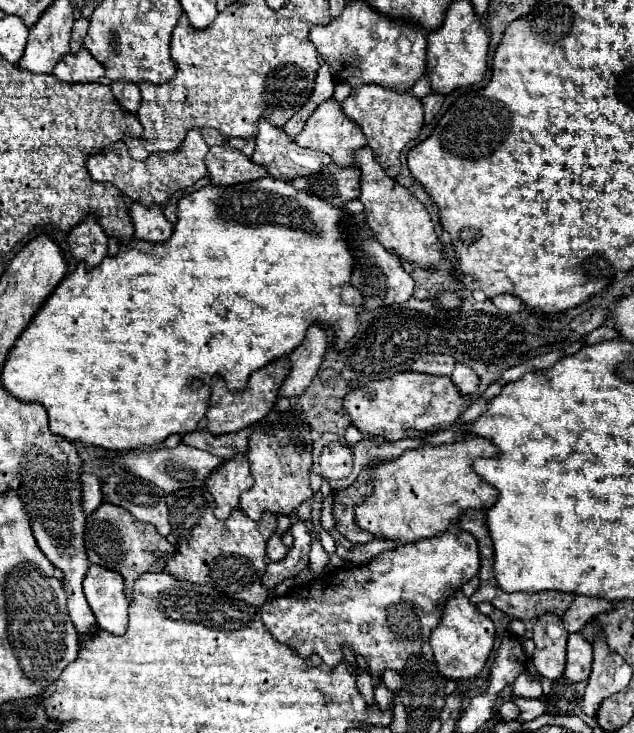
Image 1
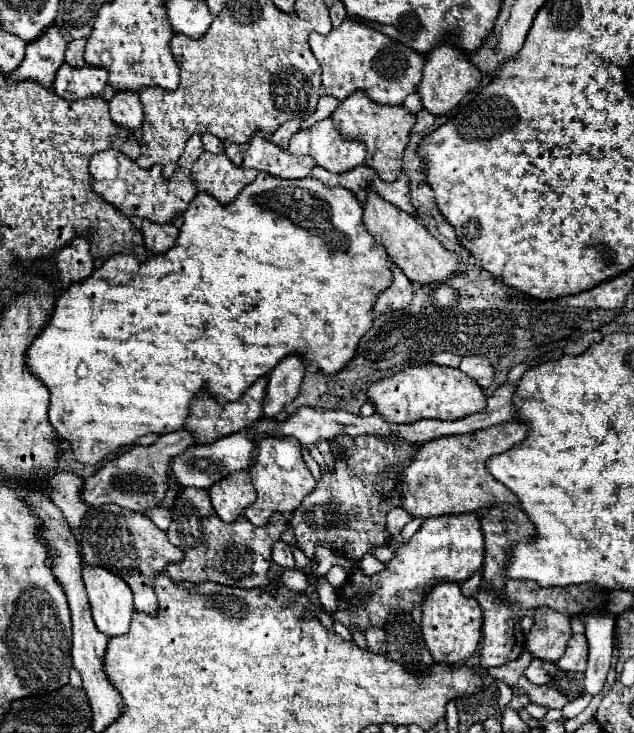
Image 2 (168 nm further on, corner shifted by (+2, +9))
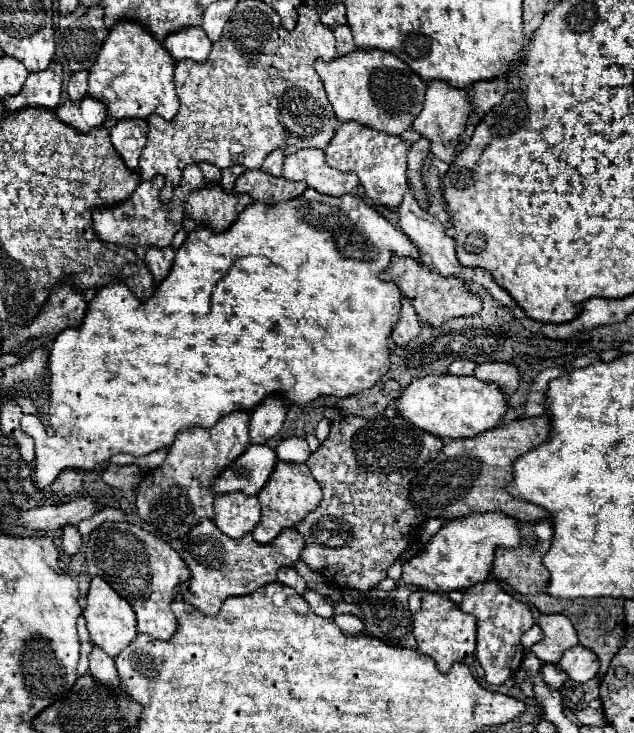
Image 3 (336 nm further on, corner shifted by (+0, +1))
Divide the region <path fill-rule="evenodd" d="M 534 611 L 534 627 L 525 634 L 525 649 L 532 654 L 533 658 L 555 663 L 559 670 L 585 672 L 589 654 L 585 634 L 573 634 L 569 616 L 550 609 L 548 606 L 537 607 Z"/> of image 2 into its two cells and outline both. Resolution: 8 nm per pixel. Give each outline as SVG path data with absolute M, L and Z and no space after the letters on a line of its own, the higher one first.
M548 606L537 607L534 611L534 627L525 634L525 649L533 658L556 664L566 652L573 634L569 616Z
M572 634L565 651L563 657L556 662L557 668L564 671L585 672L589 654L585 634Z

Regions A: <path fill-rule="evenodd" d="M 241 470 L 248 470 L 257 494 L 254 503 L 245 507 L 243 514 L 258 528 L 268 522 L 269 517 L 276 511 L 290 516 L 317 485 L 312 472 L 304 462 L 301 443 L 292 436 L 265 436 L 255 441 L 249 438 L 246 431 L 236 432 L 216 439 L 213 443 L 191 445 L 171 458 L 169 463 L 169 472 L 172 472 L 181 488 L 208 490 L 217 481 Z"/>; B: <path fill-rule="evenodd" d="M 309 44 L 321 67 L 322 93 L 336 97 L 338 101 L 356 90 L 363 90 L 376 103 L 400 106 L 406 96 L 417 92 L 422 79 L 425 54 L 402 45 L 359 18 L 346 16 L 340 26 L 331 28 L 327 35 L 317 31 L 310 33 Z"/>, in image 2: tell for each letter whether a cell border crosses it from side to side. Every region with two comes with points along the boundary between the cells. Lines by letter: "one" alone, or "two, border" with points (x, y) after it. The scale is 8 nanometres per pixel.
A: two, border (256, 441), (254, 454), (248, 470)
B: one

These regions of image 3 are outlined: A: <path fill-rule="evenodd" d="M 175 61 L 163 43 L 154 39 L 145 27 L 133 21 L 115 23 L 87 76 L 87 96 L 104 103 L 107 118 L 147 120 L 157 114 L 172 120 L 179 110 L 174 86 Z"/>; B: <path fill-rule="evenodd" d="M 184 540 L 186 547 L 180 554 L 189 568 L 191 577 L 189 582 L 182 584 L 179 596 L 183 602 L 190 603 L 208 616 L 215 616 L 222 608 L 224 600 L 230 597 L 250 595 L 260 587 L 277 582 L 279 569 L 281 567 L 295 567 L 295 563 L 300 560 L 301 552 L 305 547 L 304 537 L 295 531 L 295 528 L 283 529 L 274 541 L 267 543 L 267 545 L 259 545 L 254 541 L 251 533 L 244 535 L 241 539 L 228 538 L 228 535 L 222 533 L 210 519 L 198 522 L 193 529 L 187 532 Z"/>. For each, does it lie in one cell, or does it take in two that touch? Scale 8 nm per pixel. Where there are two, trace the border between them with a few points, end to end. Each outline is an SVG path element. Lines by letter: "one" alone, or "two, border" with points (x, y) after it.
A: one
B: one

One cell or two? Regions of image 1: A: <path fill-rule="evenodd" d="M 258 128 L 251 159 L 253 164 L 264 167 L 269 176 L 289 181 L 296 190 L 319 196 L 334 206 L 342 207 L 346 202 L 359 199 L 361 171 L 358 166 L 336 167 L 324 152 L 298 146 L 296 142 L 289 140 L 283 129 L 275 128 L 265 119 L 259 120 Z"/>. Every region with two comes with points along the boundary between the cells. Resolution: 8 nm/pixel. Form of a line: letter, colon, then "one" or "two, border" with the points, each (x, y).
A: two, border (331, 163), (317, 173), (307, 177), (294, 178), (290, 182)

